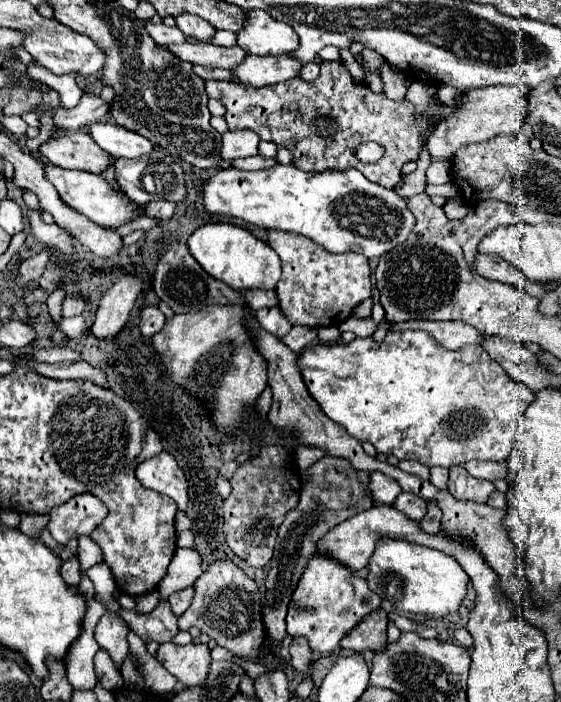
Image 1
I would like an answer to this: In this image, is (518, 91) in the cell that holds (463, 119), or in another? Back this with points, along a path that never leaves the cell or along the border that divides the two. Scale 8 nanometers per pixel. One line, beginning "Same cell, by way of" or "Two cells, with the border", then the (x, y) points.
Same cell, by way of (491, 103)

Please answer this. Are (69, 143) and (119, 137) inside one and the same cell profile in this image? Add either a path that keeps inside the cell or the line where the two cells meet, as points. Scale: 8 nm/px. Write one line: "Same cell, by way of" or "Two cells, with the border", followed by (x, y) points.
Two cells, with the border (86, 130), (87, 135), (90, 136), (90, 138), (94, 140), (94, 142), (98, 144), (98, 146), (102, 148), (104, 152), (111, 154), (114, 160)

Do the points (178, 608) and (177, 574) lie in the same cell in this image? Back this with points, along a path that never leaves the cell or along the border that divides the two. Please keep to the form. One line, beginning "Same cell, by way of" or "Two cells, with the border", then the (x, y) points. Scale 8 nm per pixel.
Two cells, with the border (168, 599), (171, 595), (174, 595), (176, 592), (185, 590), (186, 588), (193, 586)

